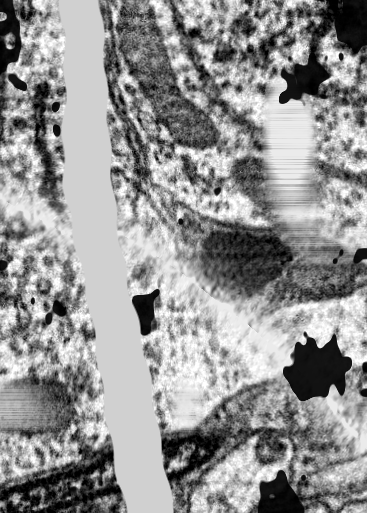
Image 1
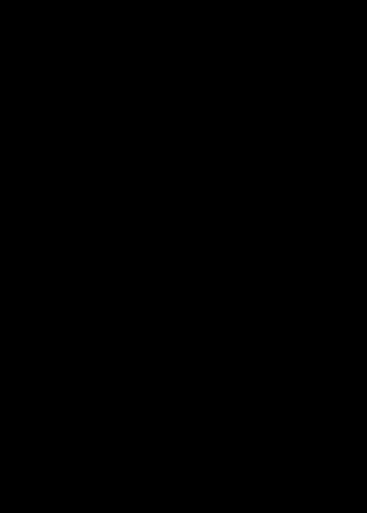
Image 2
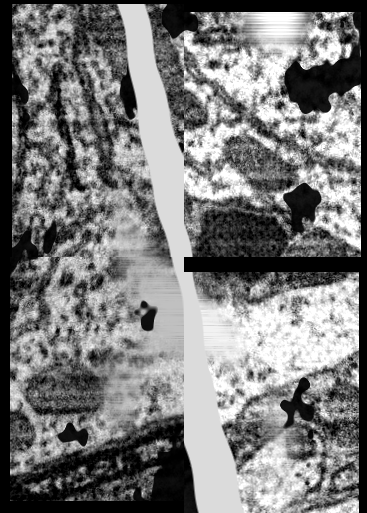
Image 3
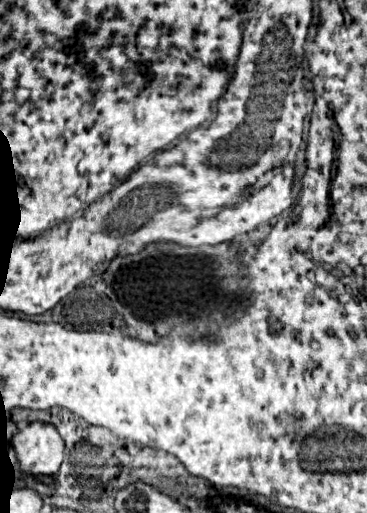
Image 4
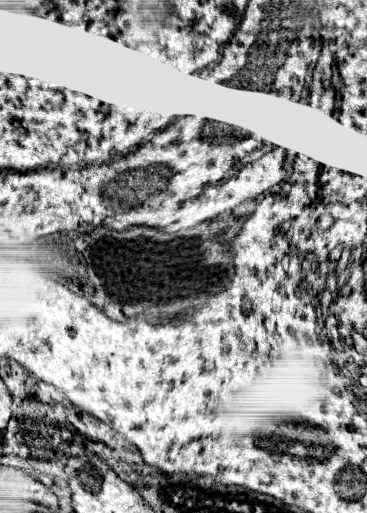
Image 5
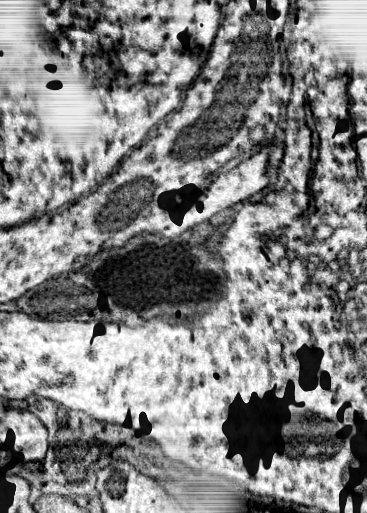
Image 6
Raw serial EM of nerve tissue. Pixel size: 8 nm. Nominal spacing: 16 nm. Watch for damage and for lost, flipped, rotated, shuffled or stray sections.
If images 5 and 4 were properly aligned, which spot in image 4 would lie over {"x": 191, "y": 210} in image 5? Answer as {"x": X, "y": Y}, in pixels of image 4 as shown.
{"x": 210, "y": 228}

